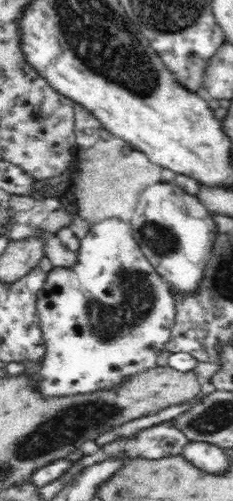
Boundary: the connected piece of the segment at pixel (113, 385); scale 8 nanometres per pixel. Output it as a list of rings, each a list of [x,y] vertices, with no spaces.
[[[118,218],[102,220],[93,224],[79,243],[76,264],[68,268],[54,266],[36,294],[45,351],[39,361],[24,361],[23,374],[34,380],[38,394],[44,398],[118,391],[130,376],[158,367],[158,356],[166,352],[174,324],[175,296],[162,276],[148,263],[128,223]]]

